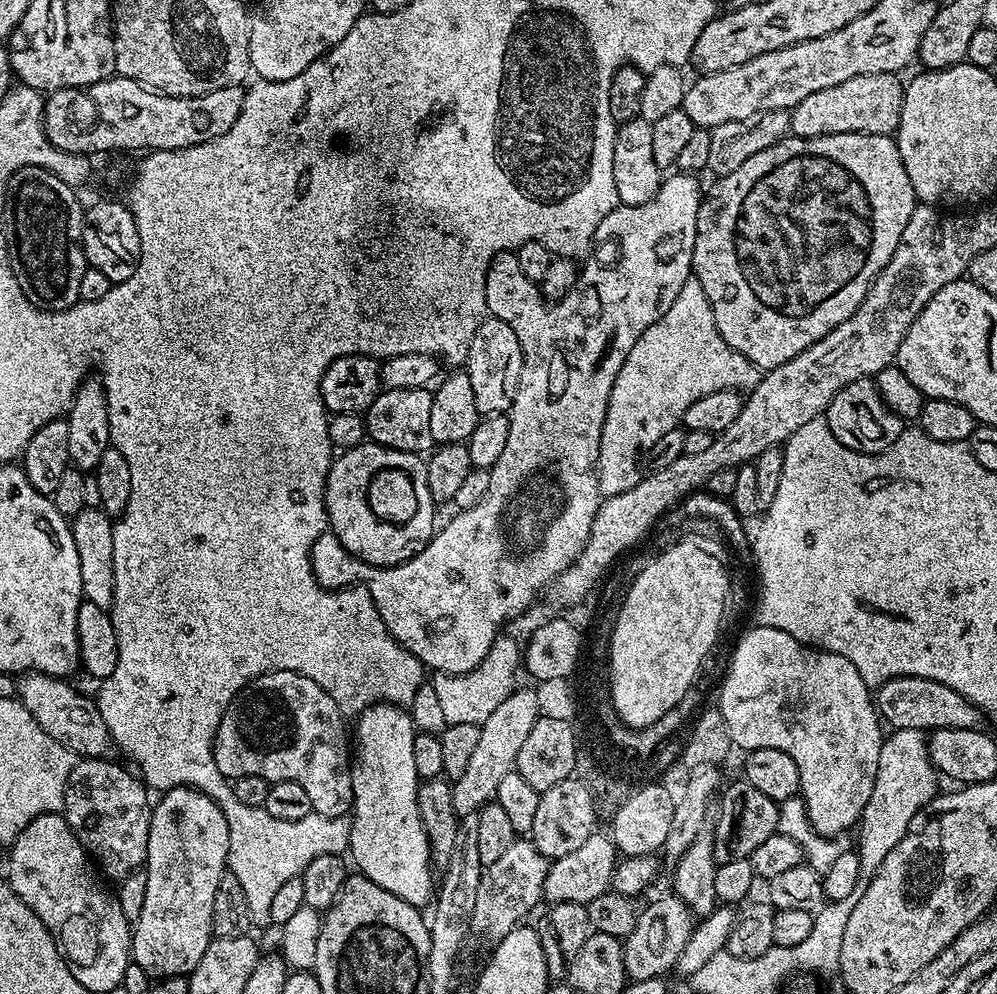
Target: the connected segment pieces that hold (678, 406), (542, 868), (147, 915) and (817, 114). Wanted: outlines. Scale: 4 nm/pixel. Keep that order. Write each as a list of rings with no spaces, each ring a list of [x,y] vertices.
[[[695,278],[688,279],[666,314],[634,342],[614,378],[596,459],[601,497],[622,494],[640,483],[640,451],[650,450],[666,430],[677,427],[690,402],[723,388],[751,390],[757,379],[754,365],[718,334],[706,290]]]
[[[518,838],[501,854],[492,864],[487,865],[481,871],[478,882],[478,894],[474,898],[474,918],[470,918],[470,936],[473,941],[481,940],[487,946],[499,944],[502,938],[506,938],[516,928],[521,927],[522,922],[536,907],[541,907],[544,900],[544,883],[550,861],[548,857],[536,849],[531,839]]]
[[[170,788],[163,793],[160,801],[155,801],[152,810],[152,821],[148,831],[148,859],[146,861],[146,903],[142,906],[142,914],[134,921],[132,928],[132,955],[131,963],[142,966],[149,977],[160,978],[165,975],[164,963],[168,960],[168,944],[197,944],[203,946],[213,940],[212,935],[212,911],[214,910],[214,890],[218,890],[218,878],[226,871],[228,863],[228,847],[230,846],[230,830],[226,826],[226,818],[221,808],[204,792],[199,792],[197,788]]]
[[[891,72],[862,74],[858,78],[846,78],[846,82],[838,82],[838,86],[830,86],[802,98],[802,102],[798,102],[790,110],[788,127],[791,135],[814,138],[861,132],[892,136],[902,118],[905,85],[902,80],[900,84],[900,79],[899,75]]]

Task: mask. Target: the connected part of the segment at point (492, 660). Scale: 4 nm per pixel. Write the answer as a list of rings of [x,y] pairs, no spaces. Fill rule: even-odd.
[[[497,635],[486,658],[474,670],[462,675],[437,673],[433,677],[432,683],[448,724],[484,724],[486,718],[490,718],[494,710],[515,691],[516,672],[519,673],[522,664],[522,648],[519,642],[517,644],[514,639],[504,635]]]

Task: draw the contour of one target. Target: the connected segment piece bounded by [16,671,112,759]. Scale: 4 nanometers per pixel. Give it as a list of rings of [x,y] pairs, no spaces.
[[[41,672],[23,673],[16,682],[16,696],[21,704],[30,711],[31,717],[38,722],[44,733],[58,743],[71,749],[78,756],[91,759],[103,759],[111,755],[111,736],[106,730],[101,712],[96,704],[74,690],[67,679]]]

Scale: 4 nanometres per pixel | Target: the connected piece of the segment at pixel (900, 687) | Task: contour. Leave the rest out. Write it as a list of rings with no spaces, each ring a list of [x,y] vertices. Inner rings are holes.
[[[894,676],[881,684],[874,692],[874,703],[881,721],[893,729],[905,728],[912,734],[931,734],[938,730],[962,730],[980,728],[981,709],[971,704],[958,690],[942,686],[942,682],[917,676]]]

